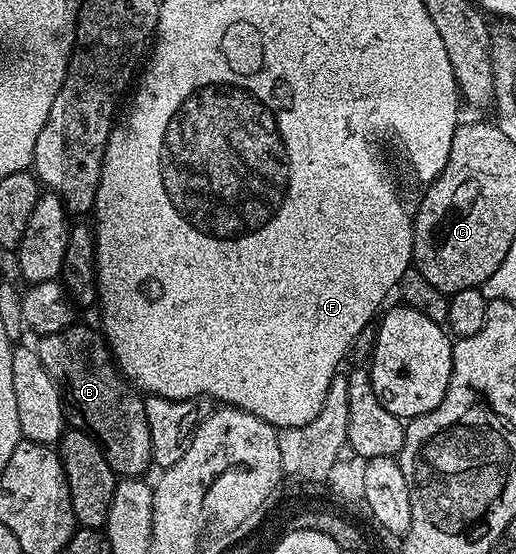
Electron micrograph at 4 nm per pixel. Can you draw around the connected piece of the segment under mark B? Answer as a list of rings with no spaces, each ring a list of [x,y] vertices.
[[[74,323],[63,331],[44,334],[35,348],[43,367],[47,367],[47,375],[61,388],[66,422],[99,443],[103,459],[111,463],[118,478],[140,478],[153,460],[145,402],[142,394],[121,376],[104,336],[94,329]]]

